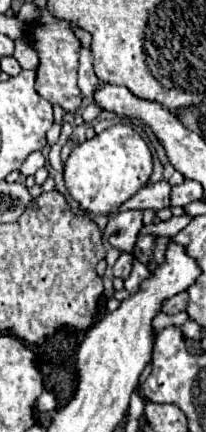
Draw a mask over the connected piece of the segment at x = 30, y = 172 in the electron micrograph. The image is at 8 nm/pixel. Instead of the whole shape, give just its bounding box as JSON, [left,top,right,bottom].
[20,152,46,176]

